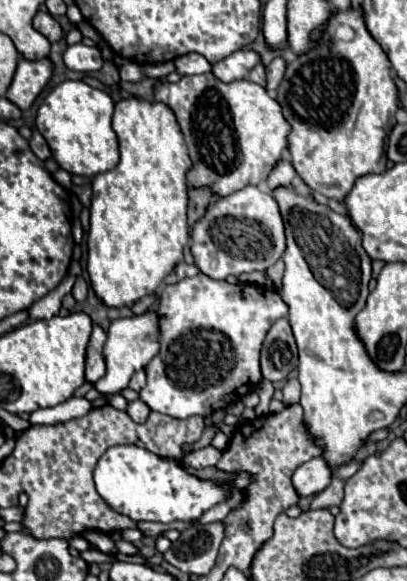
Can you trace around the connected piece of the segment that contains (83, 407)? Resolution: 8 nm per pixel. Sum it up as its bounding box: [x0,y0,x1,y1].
[29,398,91,424]

